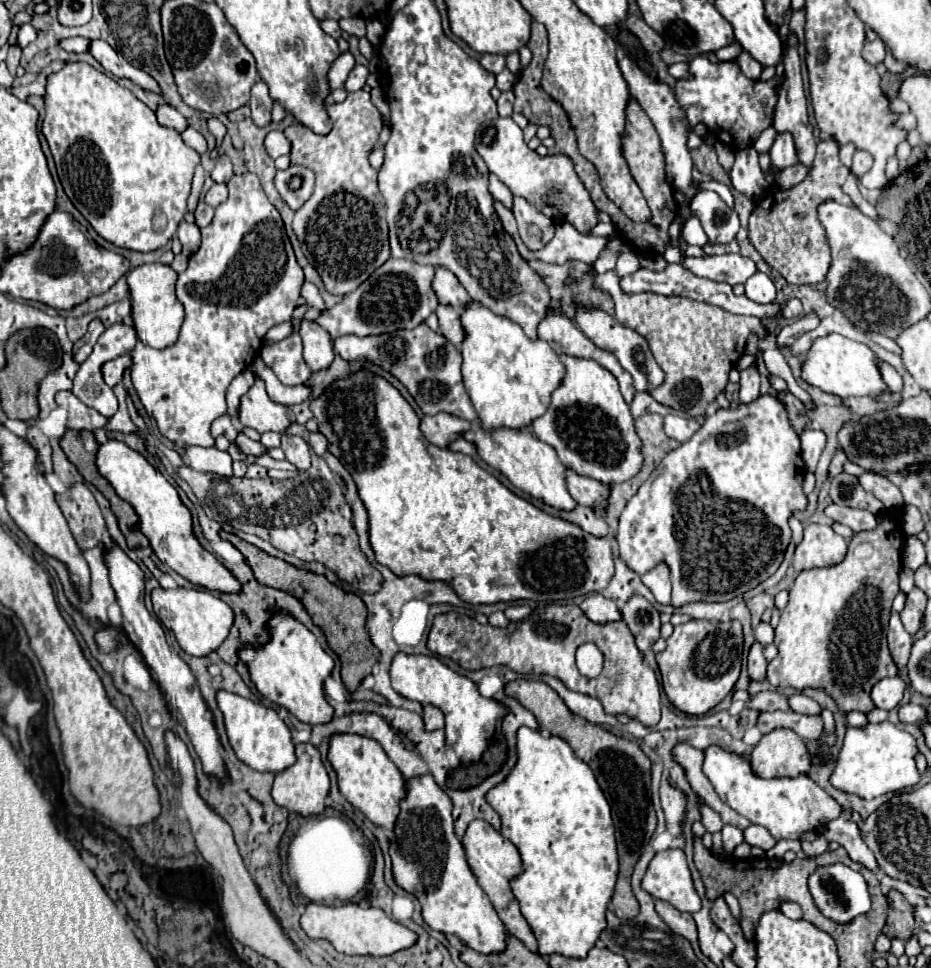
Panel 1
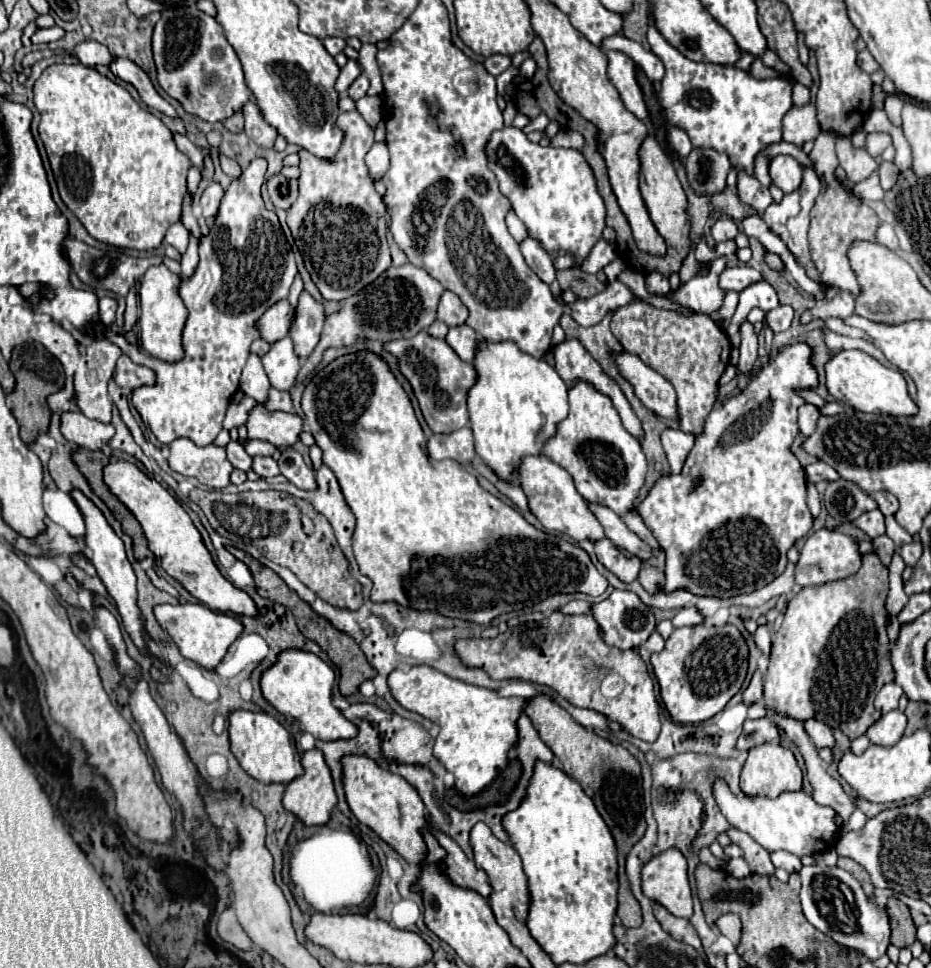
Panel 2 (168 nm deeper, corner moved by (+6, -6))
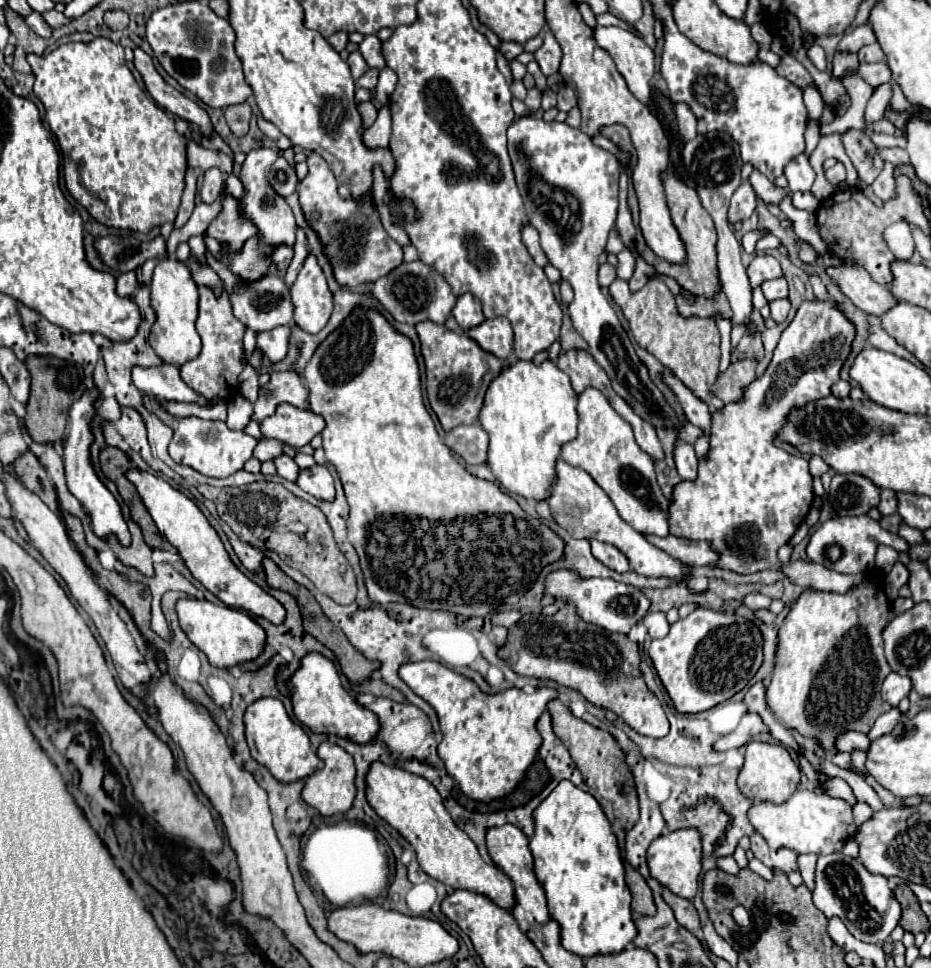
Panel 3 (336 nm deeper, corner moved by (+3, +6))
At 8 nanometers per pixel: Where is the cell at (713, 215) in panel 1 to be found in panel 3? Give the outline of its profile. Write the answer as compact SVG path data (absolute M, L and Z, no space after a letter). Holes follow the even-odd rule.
M743 183L731 197L731 207L729 207L729 221L737 223L737 221L745 221L751 217L751 213L755 211L755 191L749 183Z

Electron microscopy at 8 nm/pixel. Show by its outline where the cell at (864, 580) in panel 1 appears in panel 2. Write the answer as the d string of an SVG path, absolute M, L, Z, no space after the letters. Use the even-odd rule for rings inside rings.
M864 555L862 569L846 581L834 581L830 585L804 587L794 599L790 599L784 613L784 621L772 639L772 655L768 675L764 679L764 705L770 711L786 715L796 721L818 719L834 729L840 729L848 739L856 739L874 725L882 713L874 709L876 693L890 681L894 671L890 669L888 653L888 613L884 601L888 595L888 569L880 563L878 555Z

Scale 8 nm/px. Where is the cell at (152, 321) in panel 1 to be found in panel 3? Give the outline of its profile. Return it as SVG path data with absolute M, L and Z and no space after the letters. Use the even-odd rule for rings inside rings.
M165 257L155 265L151 279L151 307L157 319L149 333L149 343L155 349L155 353L171 365L179 367L185 361L197 357L201 351L201 339L195 331L197 299L199 299L197 285L191 279L191 273L183 261Z

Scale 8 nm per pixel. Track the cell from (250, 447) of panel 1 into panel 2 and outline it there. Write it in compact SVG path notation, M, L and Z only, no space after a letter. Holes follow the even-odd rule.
M254 457L254 471L260 475L260 477L274 477L274 475L280 475L280 469L278 469L278 463L272 459L272 457Z

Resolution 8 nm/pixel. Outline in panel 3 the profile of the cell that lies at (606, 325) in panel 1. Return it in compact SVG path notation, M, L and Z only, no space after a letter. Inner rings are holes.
M663 371L663 373L661 373L661 379L663 379L665 385L673 391L673 395L675 395L677 403L681 405L681 409L685 411L687 419L689 419L693 425L697 425L699 429L703 429L703 431L709 433L709 429L711 429L711 411L709 411L709 405L703 403L701 399L697 399L673 373Z

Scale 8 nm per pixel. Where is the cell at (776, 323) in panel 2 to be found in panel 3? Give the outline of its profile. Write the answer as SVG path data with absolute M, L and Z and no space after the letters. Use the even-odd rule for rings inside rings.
M777 299L777 301L769 301L769 307L771 307L771 317L775 323L781 323L785 321L789 309L791 309L791 303L789 299Z

